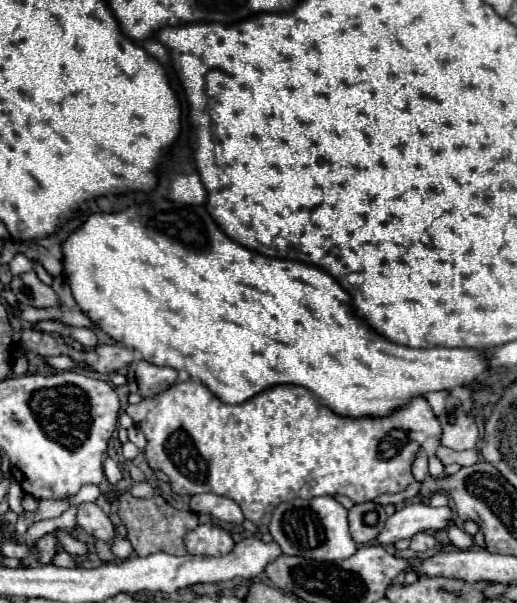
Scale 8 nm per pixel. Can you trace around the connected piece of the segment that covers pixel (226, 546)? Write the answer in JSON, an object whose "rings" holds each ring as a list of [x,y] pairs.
{"rings":[[[199,524],[185,536],[185,546],[189,554],[205,554],[205,556],[225,556],[233,550],[235,542],[231,534],[213,524]]]}

